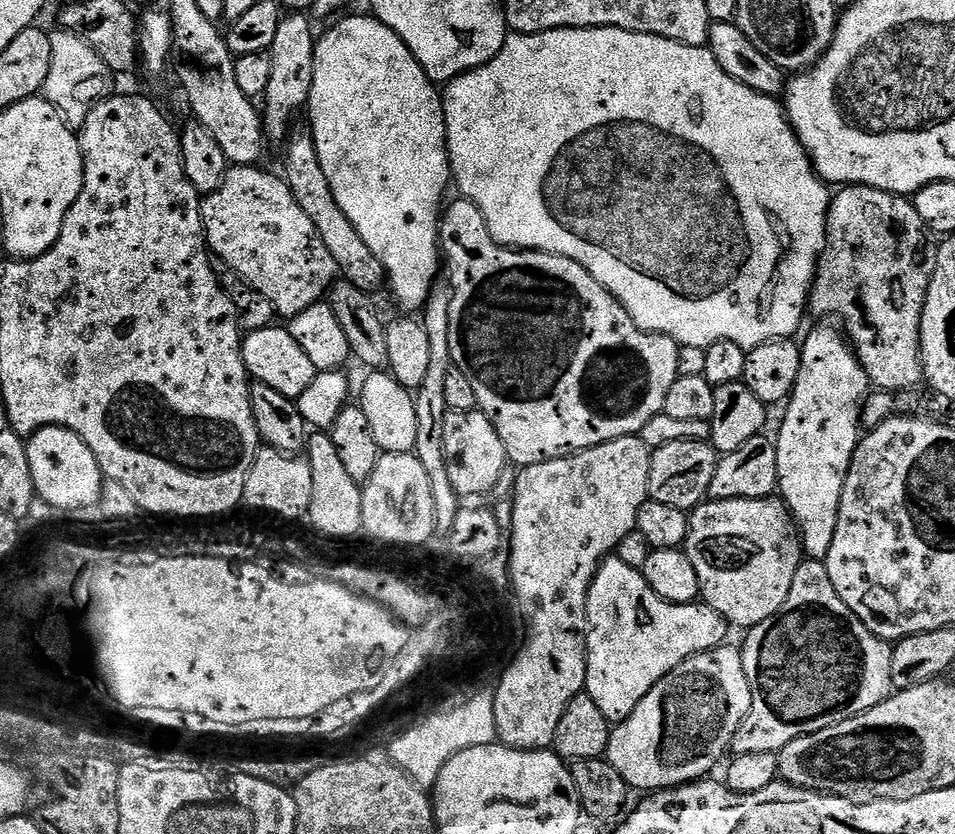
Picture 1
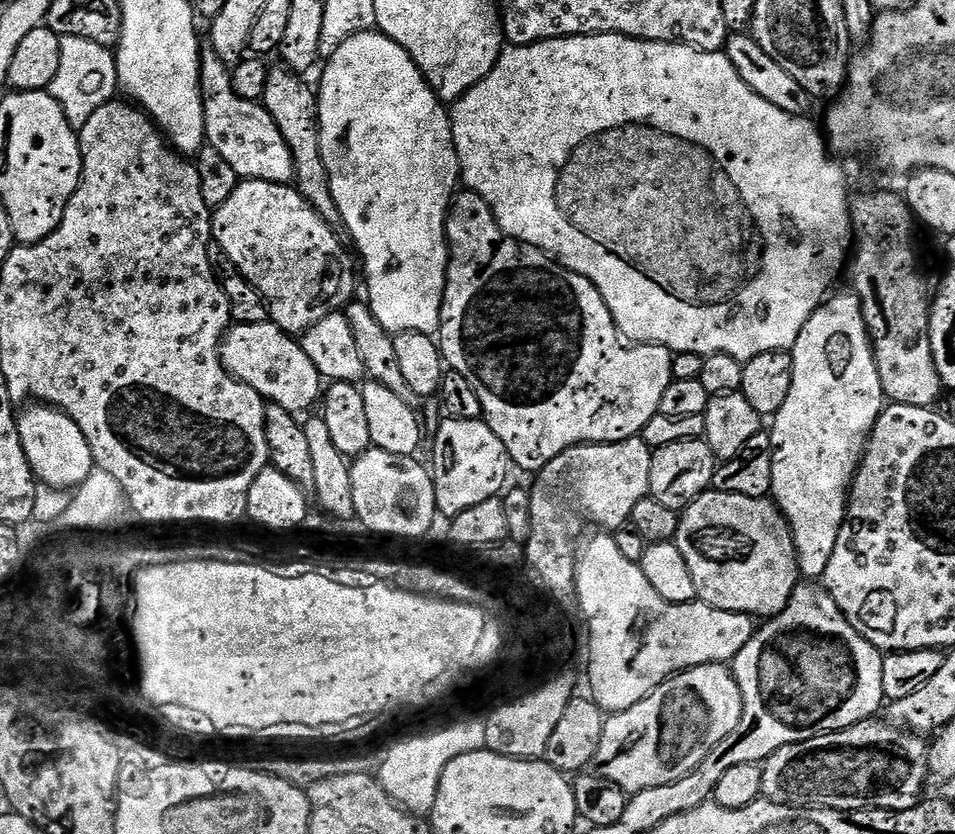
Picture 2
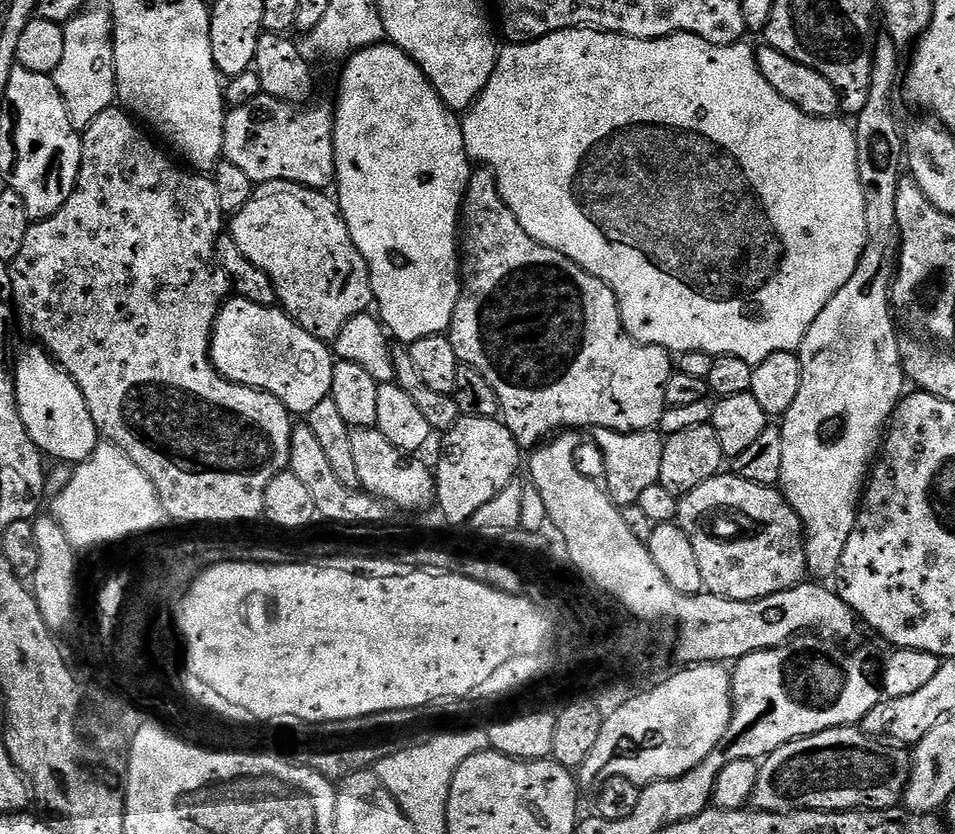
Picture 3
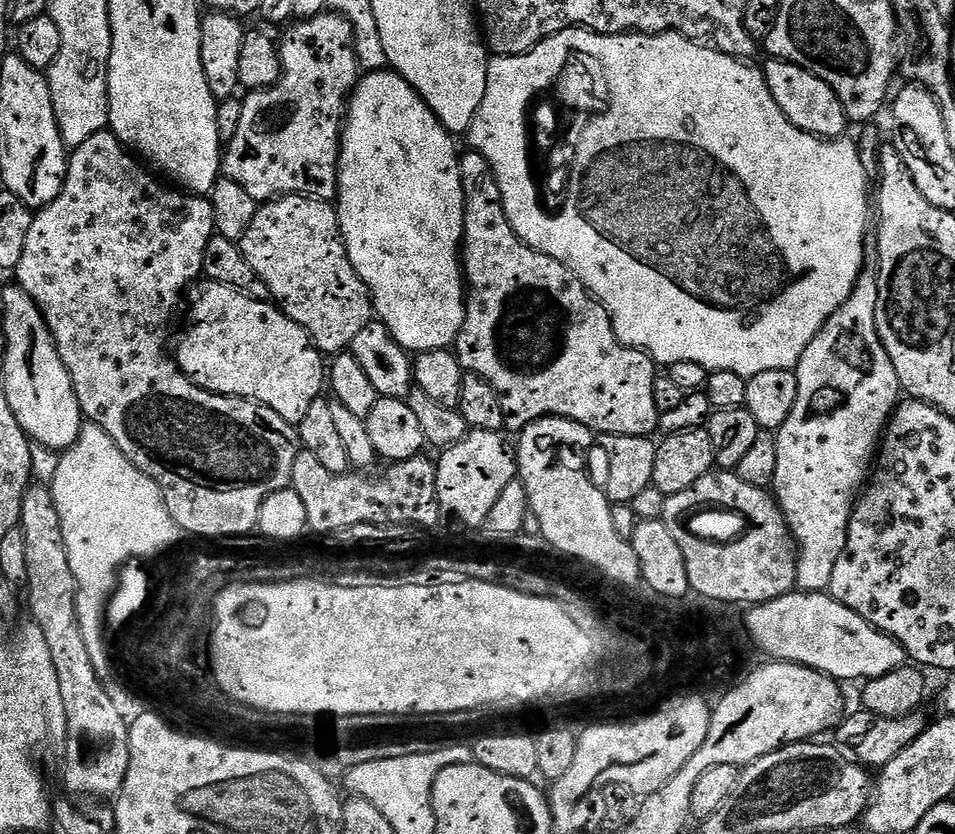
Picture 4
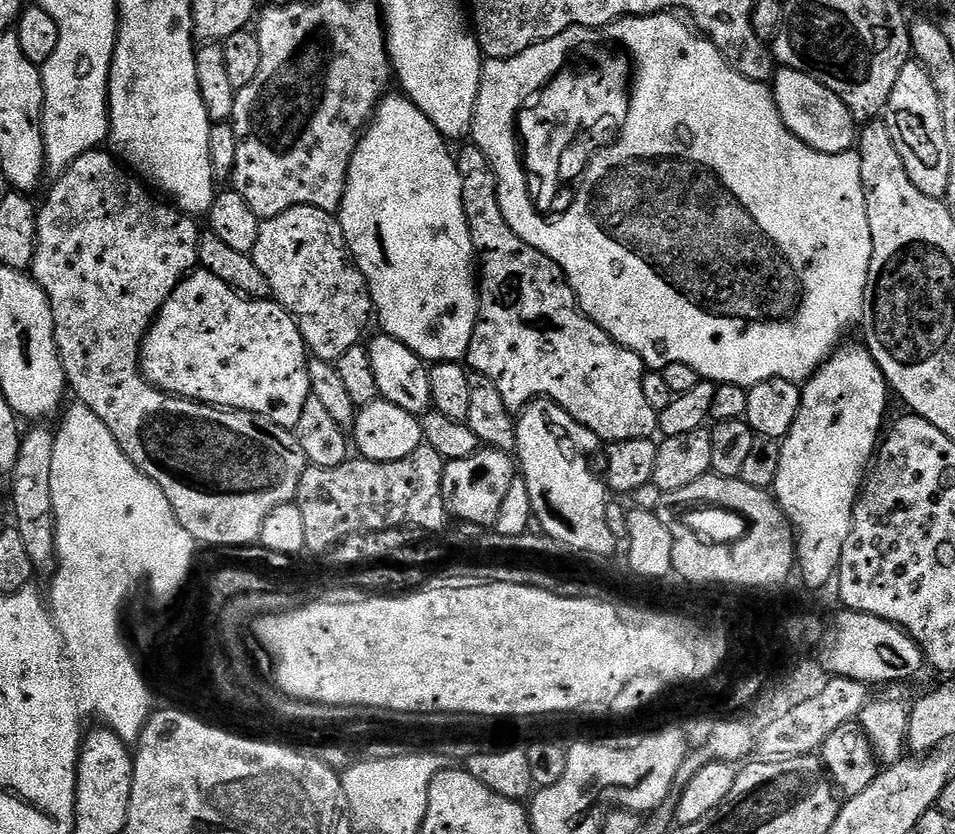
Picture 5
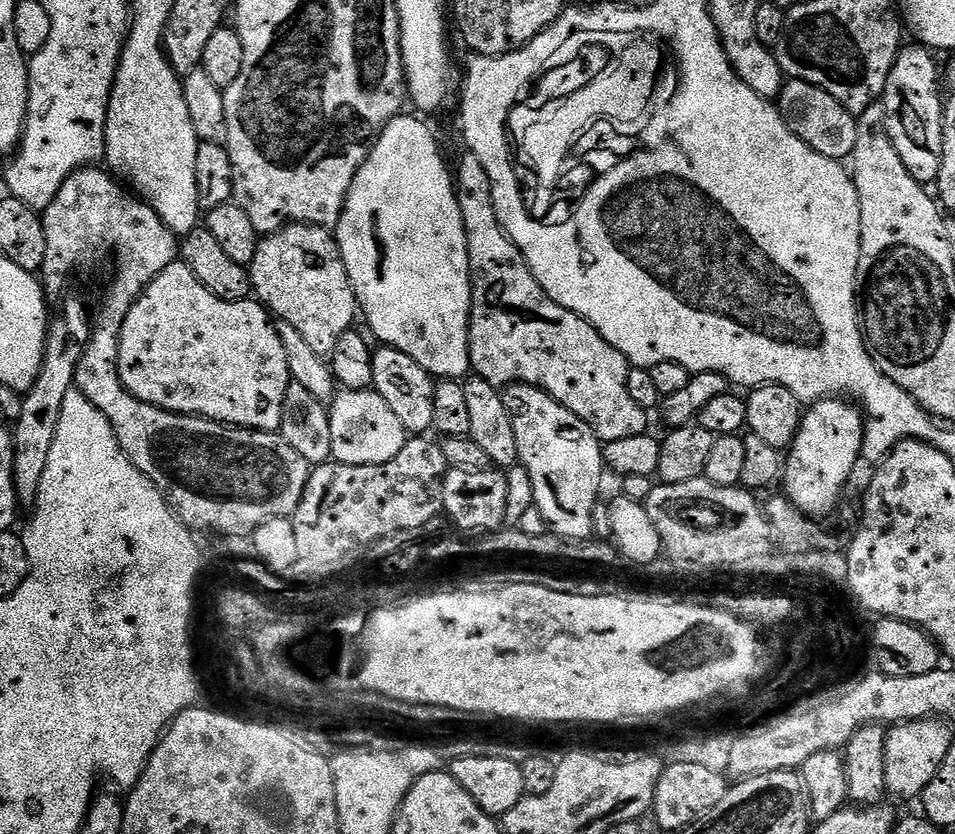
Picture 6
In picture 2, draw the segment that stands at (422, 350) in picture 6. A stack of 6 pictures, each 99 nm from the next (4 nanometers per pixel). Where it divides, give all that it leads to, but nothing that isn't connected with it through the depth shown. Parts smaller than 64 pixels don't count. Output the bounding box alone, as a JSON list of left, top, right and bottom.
[318,30,462,333]

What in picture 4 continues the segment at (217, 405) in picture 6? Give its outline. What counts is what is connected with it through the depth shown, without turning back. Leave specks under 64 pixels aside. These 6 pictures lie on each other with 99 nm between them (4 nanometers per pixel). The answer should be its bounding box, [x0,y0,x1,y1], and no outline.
[174,279,326,426]

